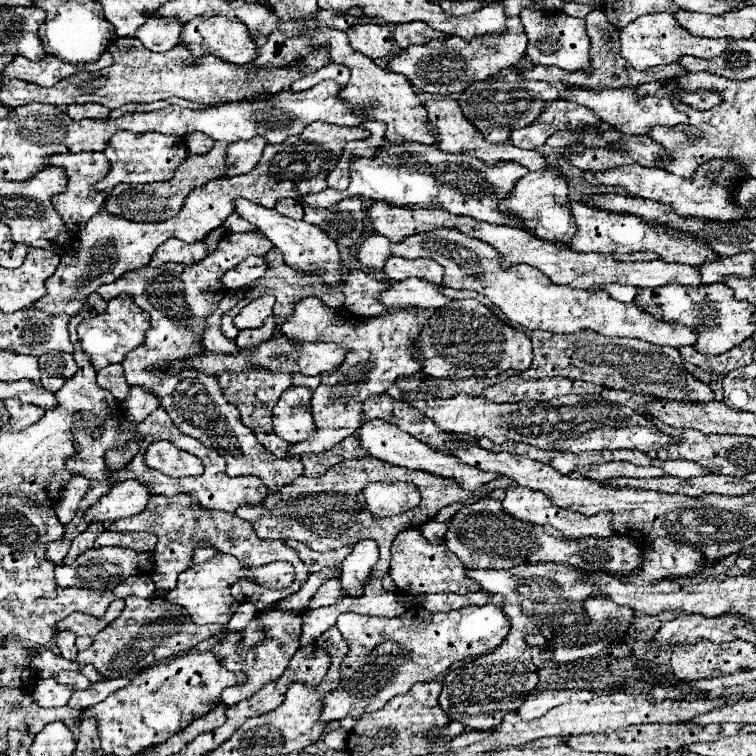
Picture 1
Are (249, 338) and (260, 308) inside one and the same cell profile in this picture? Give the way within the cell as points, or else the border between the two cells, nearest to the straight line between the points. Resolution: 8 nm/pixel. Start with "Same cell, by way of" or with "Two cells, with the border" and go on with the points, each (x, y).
Two cells, with the border (240, 331), (245, 329), (261, 328), (264, 325), (264, 320), (267, 320), (268, 318), (275, 316)

